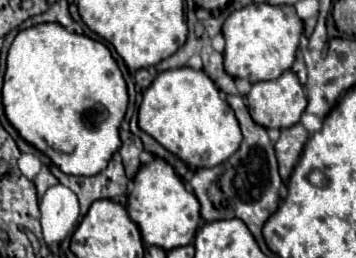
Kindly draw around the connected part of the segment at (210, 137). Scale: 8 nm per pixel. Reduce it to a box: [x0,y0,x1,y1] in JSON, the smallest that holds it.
[138,68,242,168]

